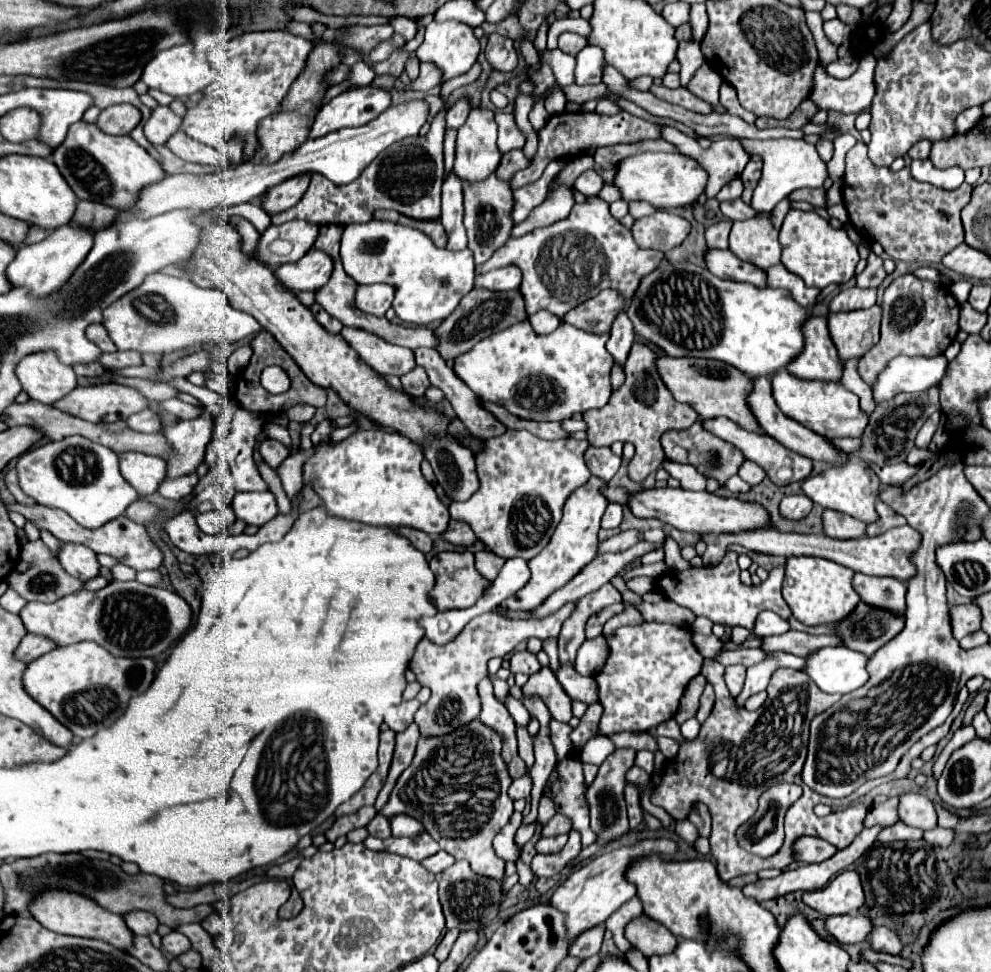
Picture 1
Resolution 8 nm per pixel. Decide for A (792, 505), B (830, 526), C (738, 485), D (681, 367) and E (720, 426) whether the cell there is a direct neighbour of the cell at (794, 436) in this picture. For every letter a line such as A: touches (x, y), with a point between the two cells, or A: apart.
A: apart
B: apart
C: apart
D: touches (752, 411)
E: touches (787, 447)

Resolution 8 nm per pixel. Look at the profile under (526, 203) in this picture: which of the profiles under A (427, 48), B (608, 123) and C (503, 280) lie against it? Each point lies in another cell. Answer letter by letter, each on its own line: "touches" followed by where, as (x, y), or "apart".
A: apart
B: touches (541, 175)
C: apart

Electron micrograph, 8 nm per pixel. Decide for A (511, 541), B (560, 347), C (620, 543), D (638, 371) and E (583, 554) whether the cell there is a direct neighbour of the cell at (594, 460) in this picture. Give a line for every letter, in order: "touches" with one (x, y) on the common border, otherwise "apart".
A: touches (584, 461)
B: apart
C: apart
D: touches (599, 446)
E: touches (600, 478)

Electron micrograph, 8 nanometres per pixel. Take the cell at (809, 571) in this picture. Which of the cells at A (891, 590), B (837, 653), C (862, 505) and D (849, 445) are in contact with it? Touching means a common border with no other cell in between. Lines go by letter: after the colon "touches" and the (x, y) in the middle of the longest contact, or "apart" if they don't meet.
A: touches (854, 588)
B: apart
C: apart
D: apart

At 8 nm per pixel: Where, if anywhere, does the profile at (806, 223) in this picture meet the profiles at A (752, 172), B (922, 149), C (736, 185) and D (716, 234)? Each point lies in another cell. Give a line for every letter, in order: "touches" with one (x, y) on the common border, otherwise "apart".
A: apart
B: apart
C: apart
D: apart

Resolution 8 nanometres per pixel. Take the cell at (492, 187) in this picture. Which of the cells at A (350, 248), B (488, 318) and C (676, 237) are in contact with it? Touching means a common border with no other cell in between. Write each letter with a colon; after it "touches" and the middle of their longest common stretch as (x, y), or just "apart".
A: touches (473, 254)
B: apart
C: apart

